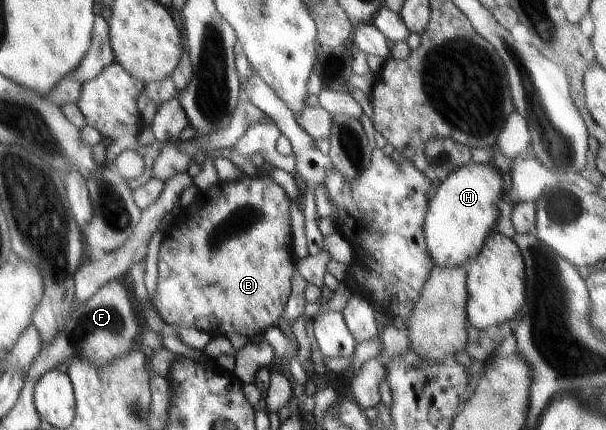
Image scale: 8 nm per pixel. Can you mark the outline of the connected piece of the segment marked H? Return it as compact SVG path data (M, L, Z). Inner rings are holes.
M472 160L470 165L464 165L461 168L455 169L445 180L439 182L435 196L429 200L426 218L424 220L424 237L429 256L434 260L434 264L437 267L443 267L446 269L456 269L457 267L463 267L465 262L473 262L475 258L480 256L482 249L484 248L485 239L491 234L494 224L498 215L498 200L505 200L507 193L501 188L501 175L497 171L493 170L487 164L477 164Z

